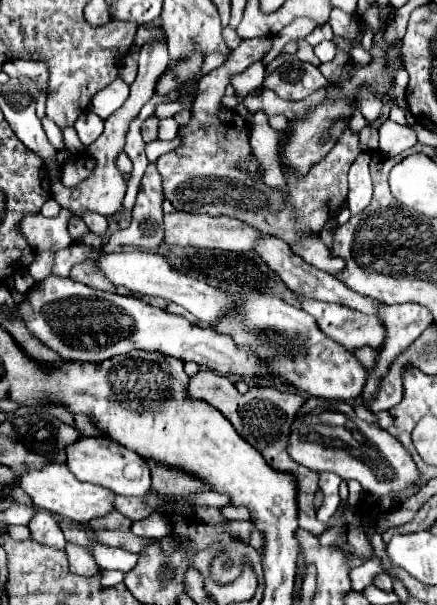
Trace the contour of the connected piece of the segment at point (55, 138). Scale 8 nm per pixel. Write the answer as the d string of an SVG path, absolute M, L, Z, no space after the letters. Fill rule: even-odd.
M43 116L41 118L41 124L43 124L43 128L45 128L45 132L47 132L47 138L49 138L49 142L59 150L59 152L63 152L65 150L65 144L63 144L63 136L61 136L61 128L57 126L57 124L53 124L53 120L49 120L47 116Z

